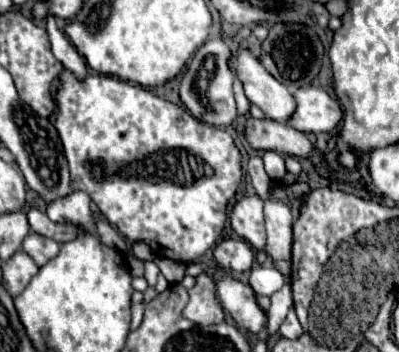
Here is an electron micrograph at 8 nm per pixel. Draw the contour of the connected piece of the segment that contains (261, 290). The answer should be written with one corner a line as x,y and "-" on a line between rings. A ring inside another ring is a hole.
254,266
248,282
256,294
272,296
284,286
284,276
272,266

